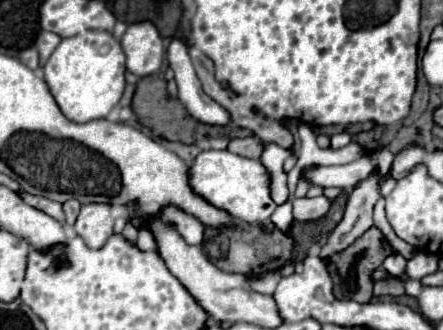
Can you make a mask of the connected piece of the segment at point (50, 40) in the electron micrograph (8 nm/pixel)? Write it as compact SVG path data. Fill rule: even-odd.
M40 32L38 40L36 40L36 48L40 52L40 64L46 64L46 60L50 58L50 54L54 52L54 48L60 44L60 36L54 32Z

